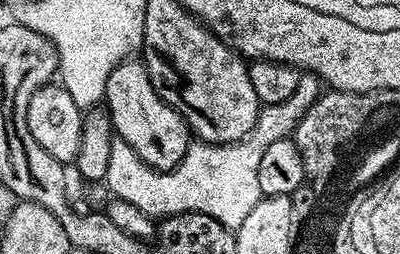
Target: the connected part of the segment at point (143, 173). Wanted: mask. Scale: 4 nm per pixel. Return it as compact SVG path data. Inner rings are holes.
M301 72L294 95L290 95L290 99L286 99L286 103L281 105L261 108L256 126L244 138L225 145L212 145L208 141L197 140L195 143L189 144L186 155L172 169L150 167L146 163L142 163L142 159L138 159L138 155L134 155L134 151L125 141L113 140L110 147L109 167L106 168L104 177L111 196L122 199L126 203L132 203L134 207L138 207L138 211L142 211L153 219L173 217L179 213L201 213L210 215L210 219L218 219L218 223L222 223L227 229L236 230L242 223L242 219L246 219L246 215L250 215L250 211L254 211L254 207L262 196L258 187L258 163L262 159L262 154L266 151L266 147L270 147L270 143L278 143L278 139L288 137L295 130L296 125L303 119L303 115L313 103L312 88L315 85L318 85L317 78L310 73Z

